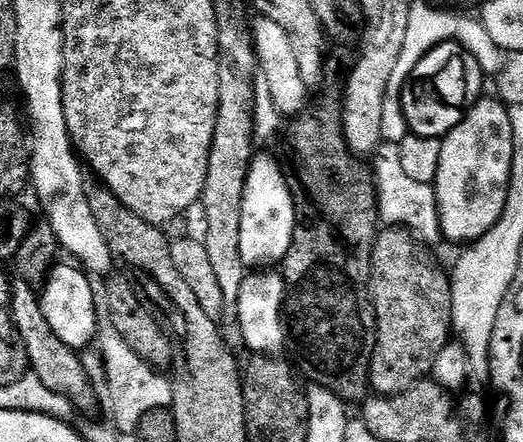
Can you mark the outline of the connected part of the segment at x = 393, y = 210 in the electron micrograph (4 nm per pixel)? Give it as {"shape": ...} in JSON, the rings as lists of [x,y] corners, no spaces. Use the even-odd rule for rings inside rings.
{"shape":[[[384,142],[374,156],[373,162],[375,162],[373,182],[379,201],[380,220],[387,225],[398,225],[400,228],[414,233],[420,240],[423,238],[427,243],[440,242],[439,210],[434,186],[421,181],[412,181],[405,174],[398,146],[394,142]]]}

